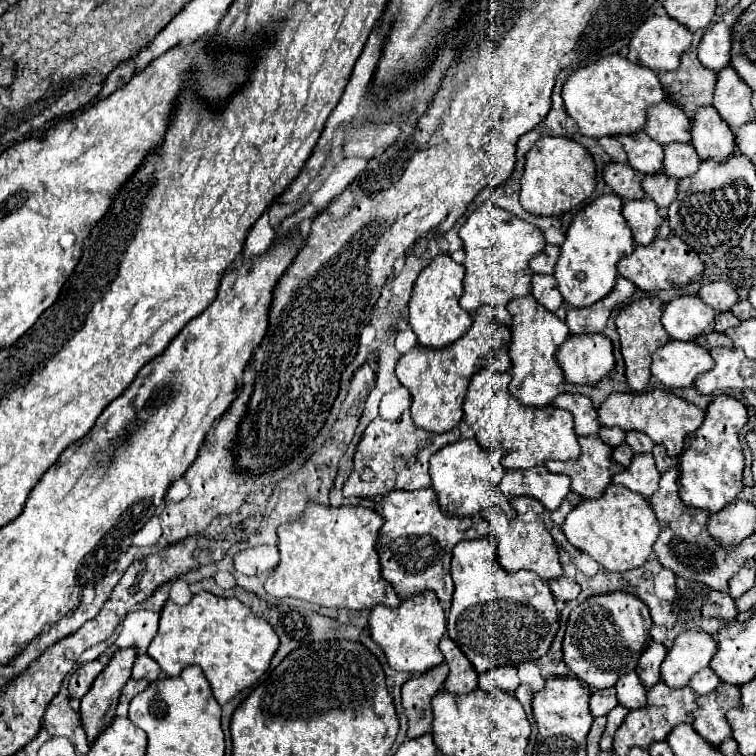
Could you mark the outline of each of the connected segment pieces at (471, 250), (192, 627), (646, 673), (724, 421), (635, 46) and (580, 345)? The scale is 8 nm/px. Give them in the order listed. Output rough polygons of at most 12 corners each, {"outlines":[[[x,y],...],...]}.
{"outlines":[[[493,202],[459,230],[461,308],[499,308],[531,292],[543,232]],[[237,598],[165,602],[147,654],[201,666],[225,704],[265,674],[279,638]],[[649,642],[637,664],[645,688],[661,680],[659,668],[667,648]],[[717,396],[679,458],[679,496],[719,512],[743,490],[747,408]],[[669,16],[647,18],[627,58],[675,70],[691,32]],[[571,334],[555,358],[571,384],[615,366],[603,334]]]}

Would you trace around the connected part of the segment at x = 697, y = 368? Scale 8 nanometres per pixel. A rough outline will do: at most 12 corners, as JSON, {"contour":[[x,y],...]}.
{"contour":[[669,340],[655,350],[651,374],[689,388],[713,358],[695,342]]}

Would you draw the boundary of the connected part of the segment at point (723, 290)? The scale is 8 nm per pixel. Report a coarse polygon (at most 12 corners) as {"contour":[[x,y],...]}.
{"contour":[[727,282],[699,288],[699,298],[715,312],[727,312],[739,302]]}

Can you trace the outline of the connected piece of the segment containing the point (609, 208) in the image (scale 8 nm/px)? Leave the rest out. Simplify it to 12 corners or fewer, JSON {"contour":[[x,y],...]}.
{"contour":[[623,200],[573,216],[553,274],[567,304],[611,292],[633,252]]}

